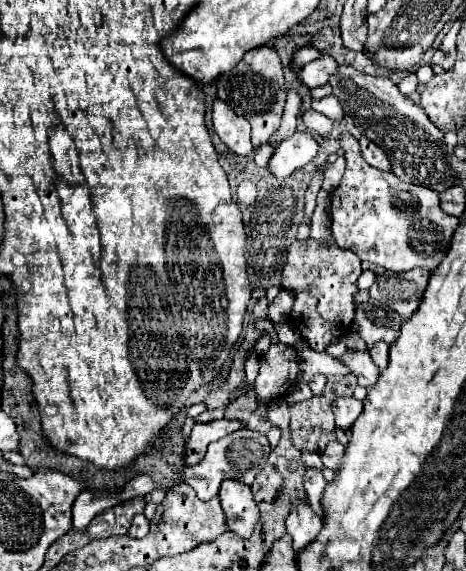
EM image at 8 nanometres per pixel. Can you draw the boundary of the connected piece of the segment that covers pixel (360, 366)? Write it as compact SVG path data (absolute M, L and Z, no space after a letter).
M367 350L365 352L345 352L343 360L351 368L351 372L357 374L359 386L371 388L377 382L377 378L379 378L381 372L375 366L375 362L371 360L371 354Z

